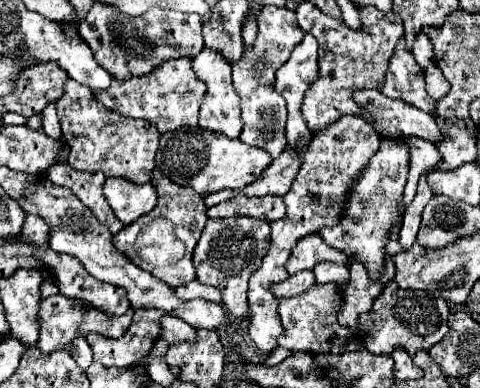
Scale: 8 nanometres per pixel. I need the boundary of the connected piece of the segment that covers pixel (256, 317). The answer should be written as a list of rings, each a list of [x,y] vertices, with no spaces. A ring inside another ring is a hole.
[[[341,116],[333,124],[313,132],[303,166],[293,180],[291,190],[283,196],[287,216],[271,222],[271,248],[261,268],[249,278],[249,336],[259,348],[263,348],[263,352],[273,352],[277,348],[277,336],[281,334],[281,320],[277,320],[277,298],[269,292],[269,288],[275,282],[287,280],[289,274],[285,272],[285,262],[293,244],[297,244],[297,240],[309,232],[317,232],[319,228],[337,224],[353,176],[367,166],[369,158],[377,152],[379,142],[381,136],[373,130],[371,124],[367,124],[359,116]],[[313,194],[319,198],[319,202],[313,200]]]

